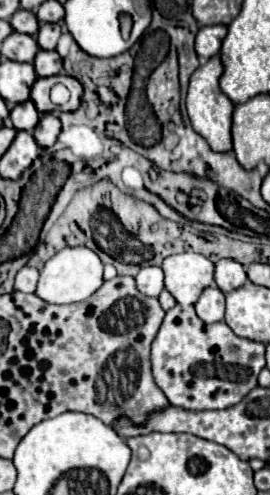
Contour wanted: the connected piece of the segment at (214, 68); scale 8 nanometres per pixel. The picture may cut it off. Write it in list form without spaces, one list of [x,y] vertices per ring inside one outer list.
[[[220,54],[212,56],[204,66],[200,66],[192,78],[190,78],[190,88],[186,96],[186,110],[190,116],[190,122],[194,130],[206,138],[212,150],[224,152],[232,148],[232,136],[230,136],[230,122],[232,122],[232,110],[234,102],[220,90],[220,76],[224,72],[224,64],[220,60]]]

